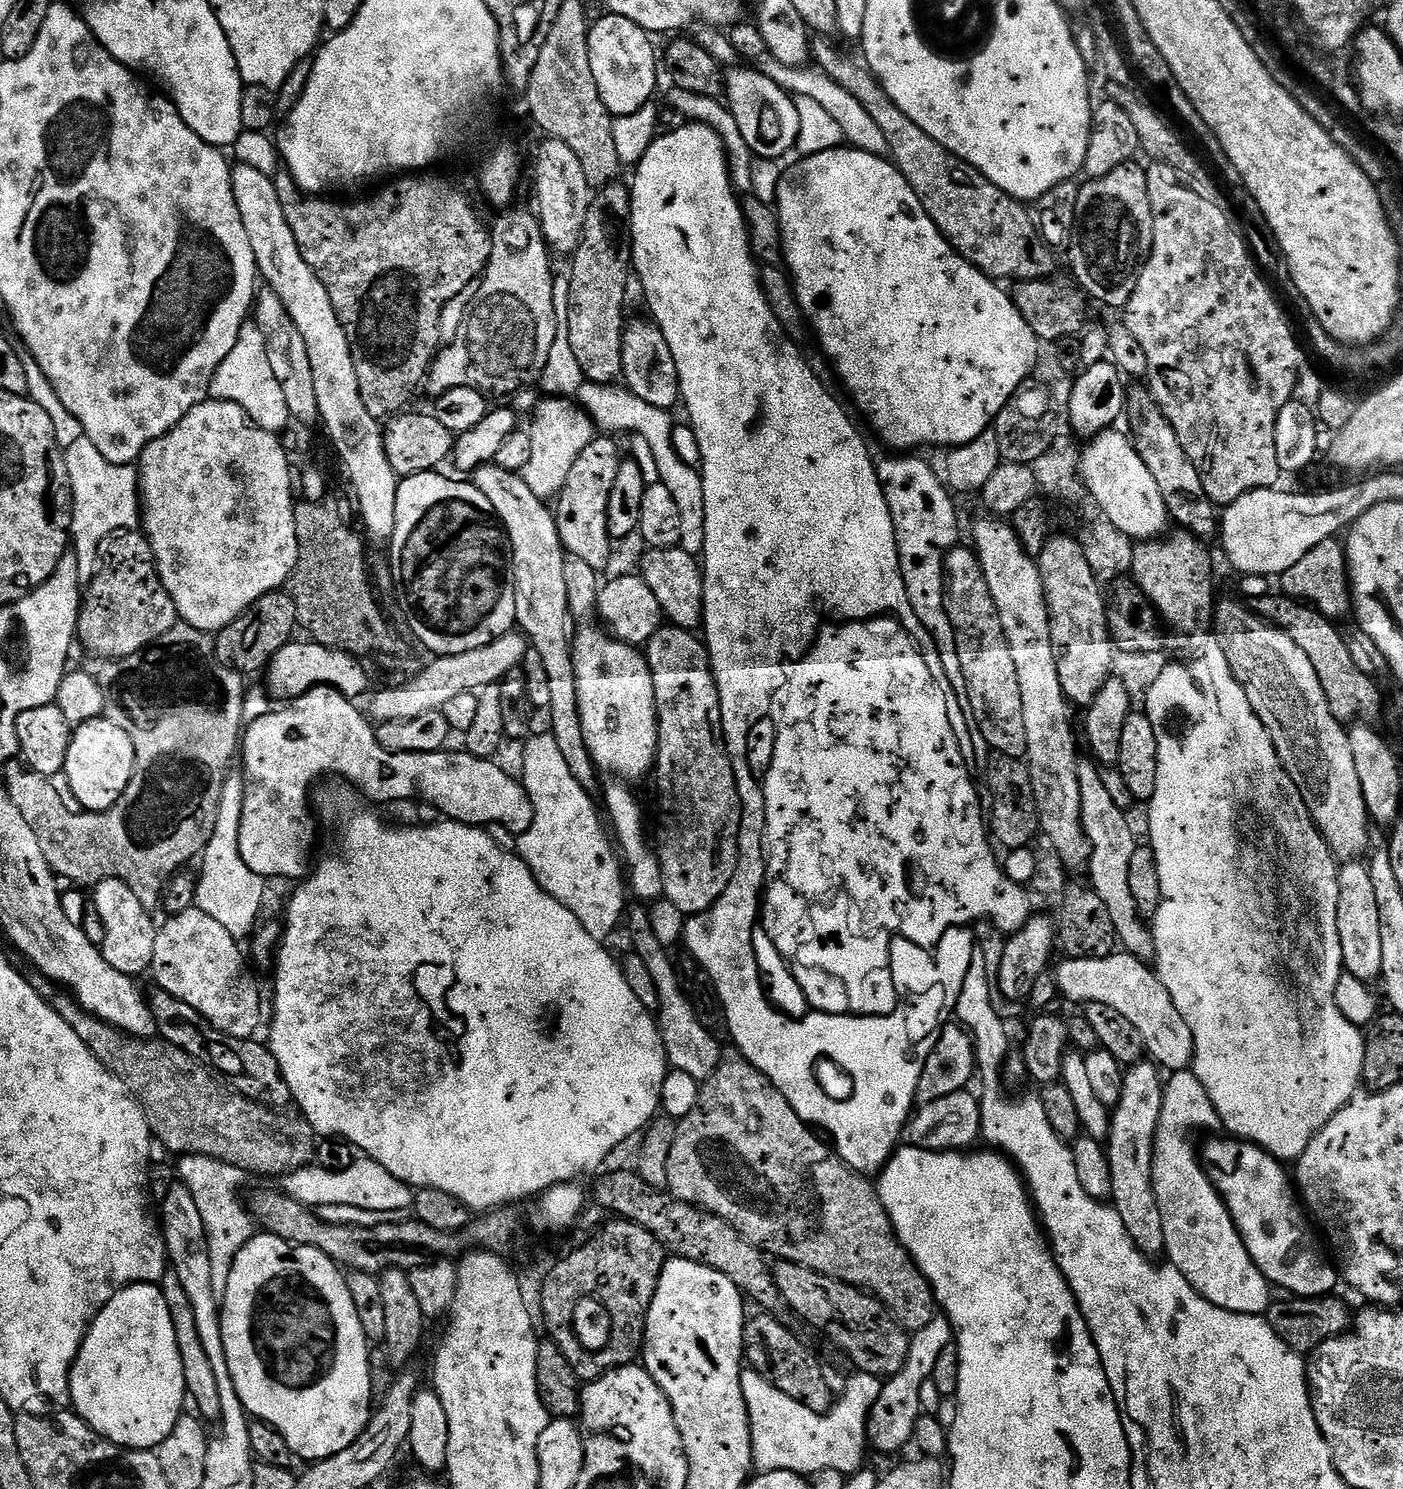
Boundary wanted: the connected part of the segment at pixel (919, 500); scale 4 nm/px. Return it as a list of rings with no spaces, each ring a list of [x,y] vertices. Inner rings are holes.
[[[900,454],[897,460],[884,460],[876,464],[876,473],[884,491],[886,502],[890,506],[890,514],[894,522],[894,534],[898,546],[898,558],[902,578],[906,582],[906,594],[910,598],[910,606],[914,614],[918,614],[918,622],[932,636],[934,646],[940,655],[940,665],[946,670],[946,678],[950,678],[953,686],[962,681],[962,666],[958,663],[958,650],[954,630],[950,626],[948,611],[944,608],[944,593],[946,581],[944,578],[944,557],[948,551],[957,547],[960,536],[960,520],[956,517],[956,504],[952,501],[953,493],[946,487],[945,481],[924,460],[919,460],[916,454]]]

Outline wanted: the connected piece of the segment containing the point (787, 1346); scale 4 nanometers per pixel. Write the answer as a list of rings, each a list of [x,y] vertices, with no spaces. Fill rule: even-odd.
[[[759,1314],[747,1321],[744,1326],[744,1355],[753,1372],[764,1372],[782,1394],[794,1398],[794,1402],[802,1402],[815,1412],[825,1413],[834,1403],[832,1388],[816,1361],[816,1356],[783,1324],[772,1314]],[[768,1360],[768,1368],[764,1366]]]

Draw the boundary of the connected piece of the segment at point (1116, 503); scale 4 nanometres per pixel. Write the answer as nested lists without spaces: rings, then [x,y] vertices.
[[[1116,431],[1100,432],[1085,443],[1088,445],[1083,445],[1080,476],[1094,502],[1122,534],[1136,542],[1163,537],[1170,517],[1162,490],[1158,490],[1158,482],[1154,482],[1150,470],[1146,470],[1146,462],[1142,462],[1135,443],[1127,435],[1124,437]]]

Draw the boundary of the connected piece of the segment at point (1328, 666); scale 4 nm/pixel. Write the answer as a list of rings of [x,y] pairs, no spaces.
[[[1283,594],[1258,597],[1256,604],[1254,603],[1254,611],[1260,619],[1267,620],[1275,628],[1281,628],[1286,635],[1294,638],[1301,650],[1306,650],[1314,666],[1314,674],[1318,674],[1318,682],[1322,682],[1322,690],[1326,690],[1326,702],[1330,702],[1330,710],[1336,720],[1376,722],[1380,716],[1380,692],[1376,689],[1375,682],[1356,665],[1343,634],[1336,629],[1339,627],[1333,621],[1311,604]]]

